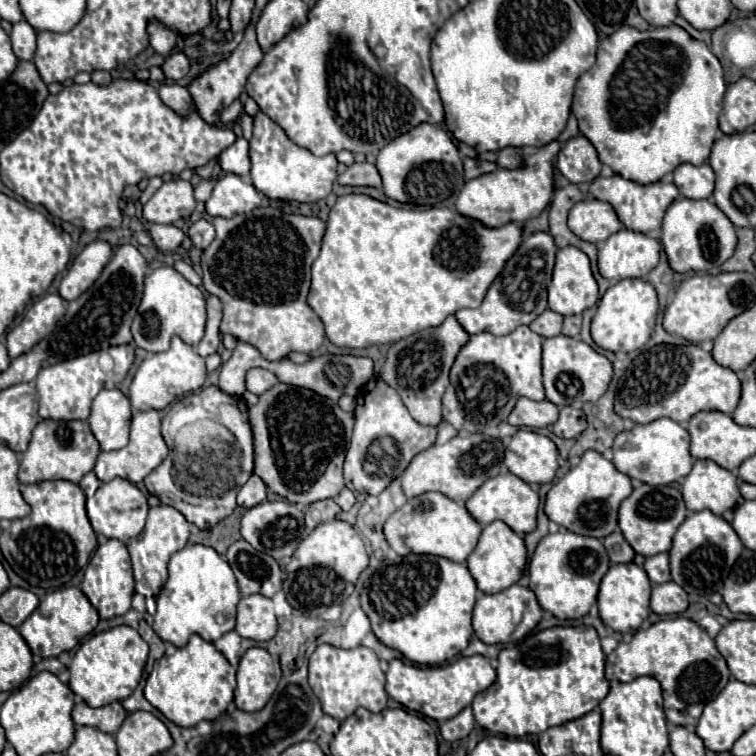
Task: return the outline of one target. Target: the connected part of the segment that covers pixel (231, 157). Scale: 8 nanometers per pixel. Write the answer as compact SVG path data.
M237 138L229 148L225 148L219 156L219 164L225 172L239 174L239 176L249 176L249 142L245 138Z

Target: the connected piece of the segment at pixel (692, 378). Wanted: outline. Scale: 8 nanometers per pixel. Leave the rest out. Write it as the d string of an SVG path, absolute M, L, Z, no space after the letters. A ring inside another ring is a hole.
M657 328L653 330L649 342L633 358L625 374L619 378L615 412L621 418L629 418L637 424L649 424L665 416L675 422L687 422L701 410L733 414L739 398L741 382L733 370L717 364L711 352L703 352L697 344Z

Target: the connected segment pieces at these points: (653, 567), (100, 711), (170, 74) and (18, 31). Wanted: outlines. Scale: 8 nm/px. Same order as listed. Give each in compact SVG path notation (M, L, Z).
M661 552L661 554L655 554L655 556L649 556L645 560L645 572L649 574L649 580L651 582L669 582L671 576L669 576L669 554L667 552Z
M77 700L73 708L73 722L83 726L99 728L107 734L117 734L123 720L127 716L127 710L121 706L121 702L113 702L101 708L91 708L83 700Z
M173 52L171 56L165 58L165 62L163 62L161 68L163 68L167 80L179 80L179 78L183 78L183 76L189 74L191 60L185 56L185 52Z
M27 20L13 24L11 42L13 42L13 52L19 60L31 60L33 58L33 54L37 50L37 38L35 36L37 36L37 32Z

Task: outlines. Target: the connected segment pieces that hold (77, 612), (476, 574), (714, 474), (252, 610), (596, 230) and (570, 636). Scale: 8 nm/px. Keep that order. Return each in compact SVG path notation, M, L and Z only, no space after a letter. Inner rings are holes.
M59 588L47 593L41 600L41 604L35 608L35 612L19 626L21 636L29 644L31 652L41 658L59 656L61 652L67 652L75 648L99 622L97 610L91 606L87 596L79 588Z
M495 520L491 524L487 524L481 532L479 544L477 548L471 552L471 556L467 558L467 566L471 570L471 576L475 578L479 590L493 594L499 590L505 590L507 586L513 586L525 572L527 566L527 550L525 550L525 542L519 534L515 534L505 522Z
M697 460L685 476L681 494L691 512L711 510L721 516L739 500L739 482L713 460Z
M261 594L241 598L237 606L237 634L255 642L271 640L277 634L277 618L273 602Z
M587 198L571 208L569 228L587 242L599 242L619 232L623 224L619 222L611 204L597 198Z
M555 626L527 636L513 648L503 648L499 652L497 680L471 702L473 716L479 726L493 734L505 736L525 736L539 734L551 726L581 718L589 714L609 692L609 682L605 678L605 654L599 644L599 636L591 626Z

